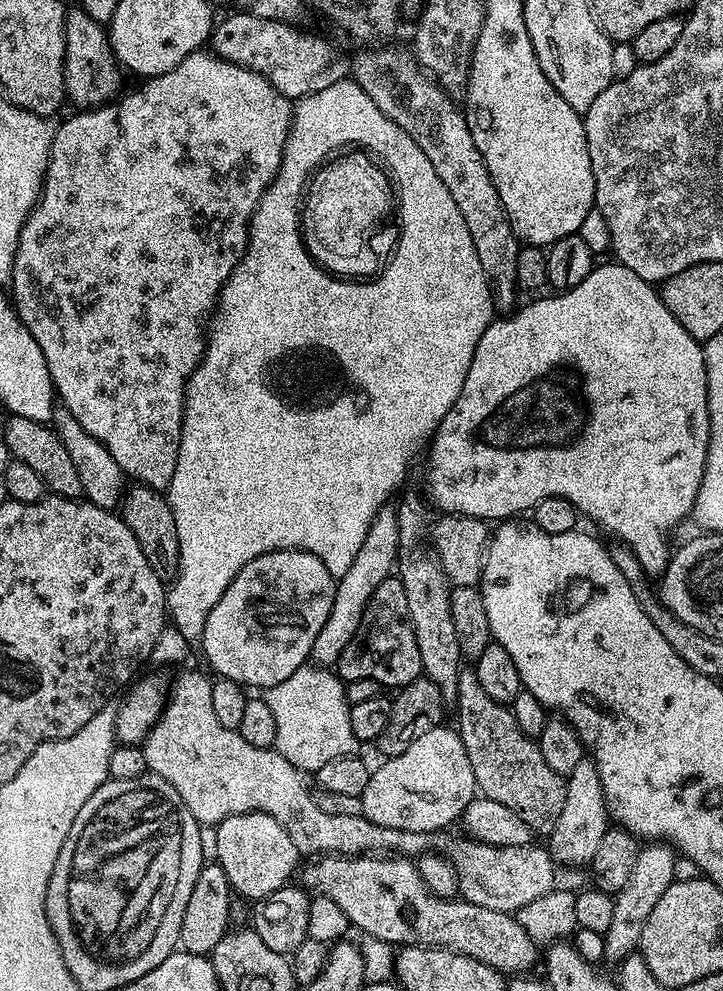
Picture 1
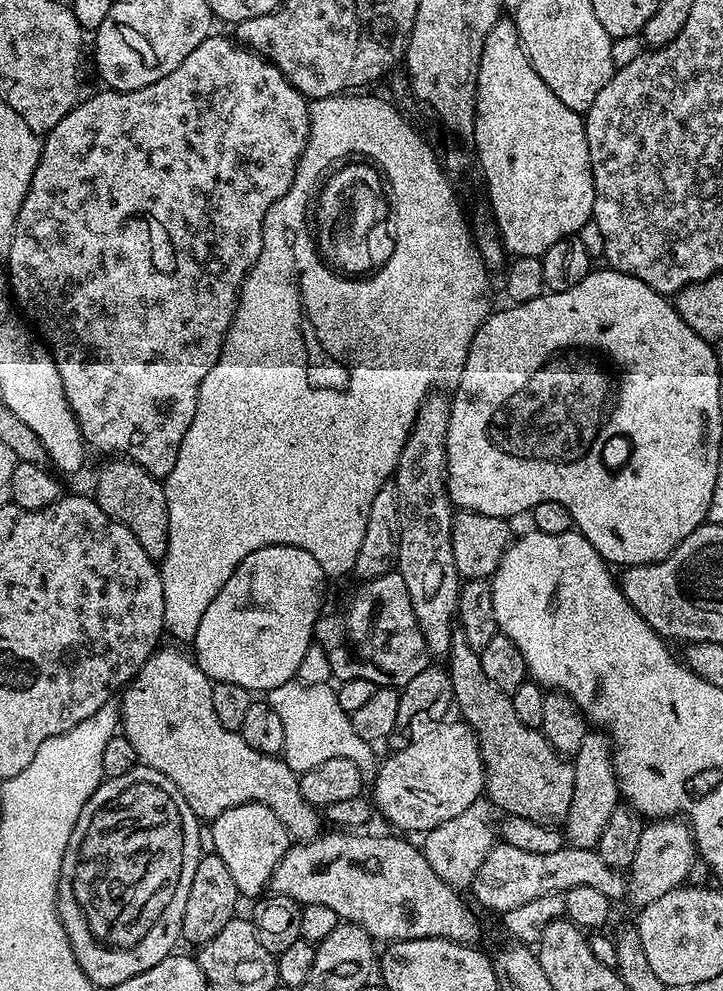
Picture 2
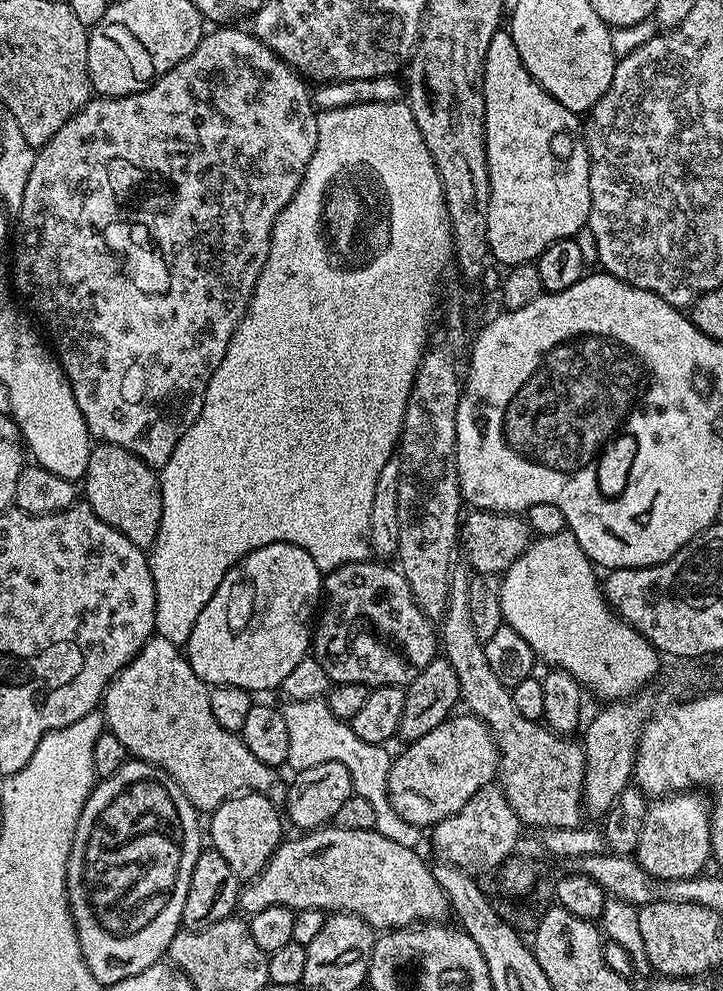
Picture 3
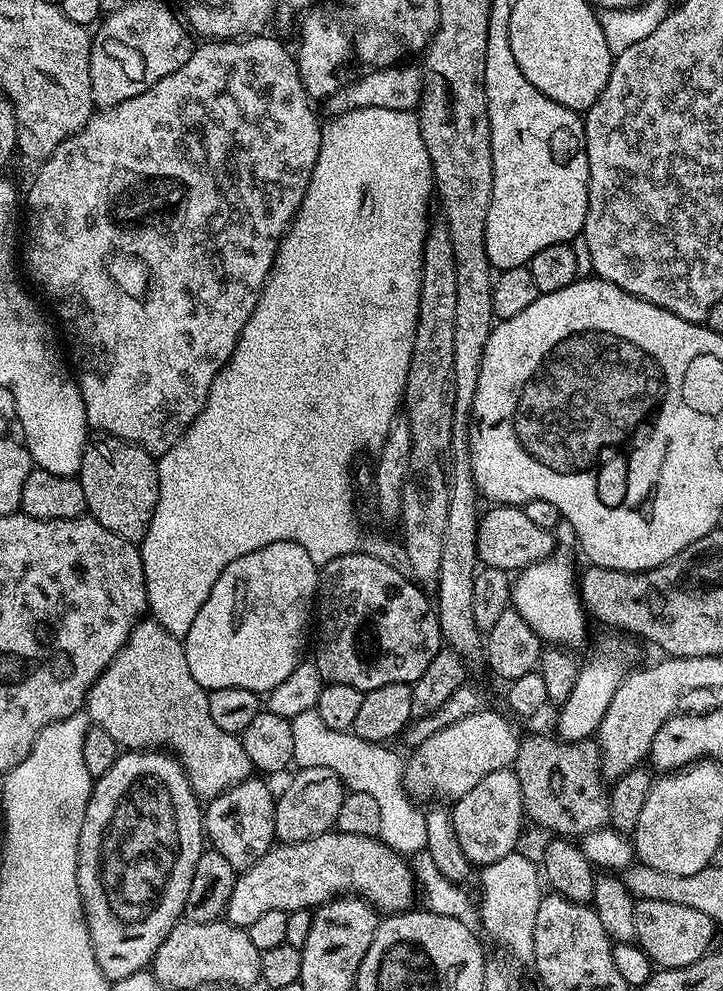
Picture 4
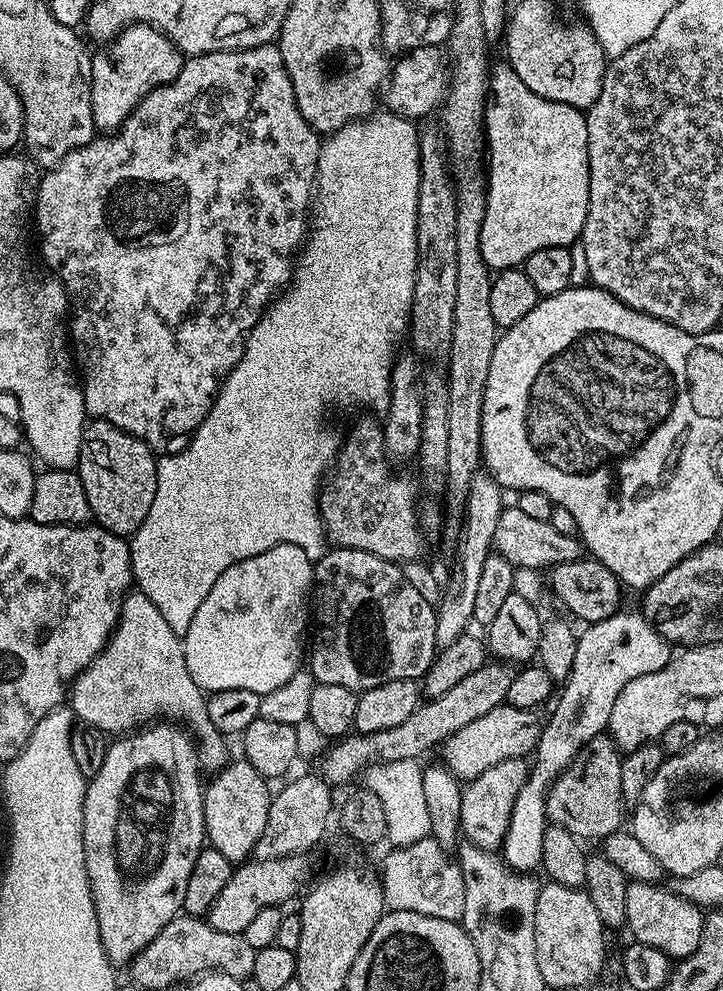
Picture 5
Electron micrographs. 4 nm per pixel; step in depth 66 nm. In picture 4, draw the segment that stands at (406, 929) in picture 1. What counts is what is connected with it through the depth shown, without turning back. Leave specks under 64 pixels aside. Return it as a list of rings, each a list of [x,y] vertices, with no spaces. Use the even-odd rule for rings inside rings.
[[[323,832],[297,844],[277,843],[258,862],[243,869],[234,882],[224,916],[228,923],[249,928],[269,910],[315,910],[333,898],[358,896],[380,914],[407,912],[418,889],[409,861],[375,836]]]

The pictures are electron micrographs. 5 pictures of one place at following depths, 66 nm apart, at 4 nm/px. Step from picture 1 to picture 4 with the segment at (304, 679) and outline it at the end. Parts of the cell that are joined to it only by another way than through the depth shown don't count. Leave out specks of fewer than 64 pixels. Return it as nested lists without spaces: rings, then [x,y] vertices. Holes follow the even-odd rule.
[[[315,708],[306,710],[292,719],[294,730],[294,764],[297,769],[326,766],[340,775],[348,792],[370,794],[377,802],[382,826],[379,839],[390,850],[405,858],[412,858],[426,849],[426,812],[404,789],[405,757],[399,756],[392,746],[367,744],[351,732],[330,730]]]

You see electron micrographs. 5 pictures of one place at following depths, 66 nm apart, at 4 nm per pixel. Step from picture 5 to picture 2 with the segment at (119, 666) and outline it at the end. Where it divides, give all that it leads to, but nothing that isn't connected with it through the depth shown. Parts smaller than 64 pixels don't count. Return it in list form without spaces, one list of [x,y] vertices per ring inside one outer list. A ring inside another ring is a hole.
[[[157,650],[148,657],[132,683],[123,689],[124,700],[119,701],[122,734],[130,742],[130,746],[134,746],[137,761],[145,768],[166,774],[166,778],[170,778],[170,782],[174,782],[174,786],[178,786],[178,790],[186,798],[186,806],[190,806],[190,810],[194,810],[201,821],[211,822],[218,814],[222,814],[222,810],[234,806],[261,804],[270,806],[270,810],[278,814],[278,822],[286,826],[293,841],[313,840],[315,836],[321,835],[317,809],[300,796],[297,773],[280,756],[267,756],[254,750],[254,746],[246,746],[239,732],[226,730],[226,726],[218,722],[218,714],[214,714],[212,685],[213,681],[209,680],[191,655]]]

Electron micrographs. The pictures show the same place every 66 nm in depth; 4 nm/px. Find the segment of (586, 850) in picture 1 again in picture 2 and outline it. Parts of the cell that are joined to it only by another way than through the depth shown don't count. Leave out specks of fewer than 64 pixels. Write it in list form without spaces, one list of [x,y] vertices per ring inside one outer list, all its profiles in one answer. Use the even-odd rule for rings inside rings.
[[[590,730],[586,738],[582,738],[582,746],[578,746],[571,761],[574,770],[574,798],[570,798],[570,814],[562,825],[565,841],[571,847],[595,849],[602,838],[602,830],[606,830],[606,822],[610,822],[610,814],[614,814],[621,803],[616,767],[612,765],[612,750],[603,731]]]

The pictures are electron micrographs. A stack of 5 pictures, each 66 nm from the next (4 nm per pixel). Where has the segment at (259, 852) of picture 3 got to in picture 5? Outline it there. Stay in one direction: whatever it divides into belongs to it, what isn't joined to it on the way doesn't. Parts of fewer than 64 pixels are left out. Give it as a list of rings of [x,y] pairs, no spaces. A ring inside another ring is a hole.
[[[237,758],[233,764],[232,761],[225,763],[213,776],[216,777],[207,781],[204,789],[204,835],[222,858],[239,866],[255,853],[258,838],[262,838],[262,830],[266,830],[273,793],[268,792],[269,781],[243,758]]]

